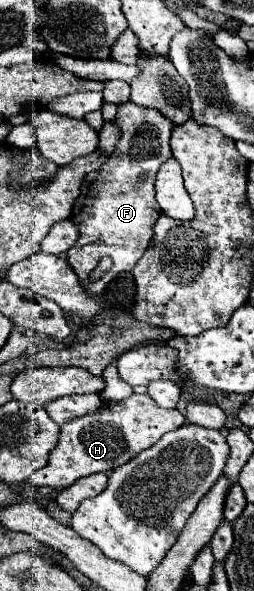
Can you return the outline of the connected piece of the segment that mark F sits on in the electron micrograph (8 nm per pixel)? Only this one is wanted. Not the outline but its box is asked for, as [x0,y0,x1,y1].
[67,102,173,294]

